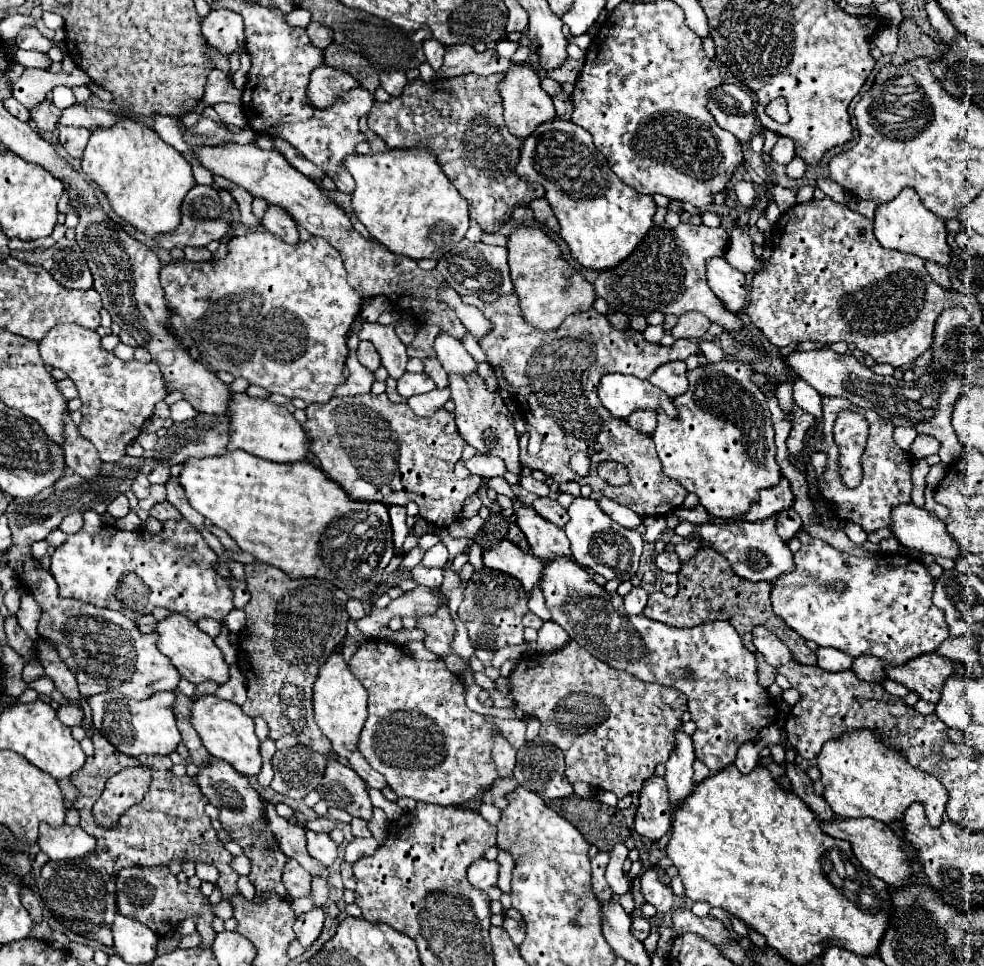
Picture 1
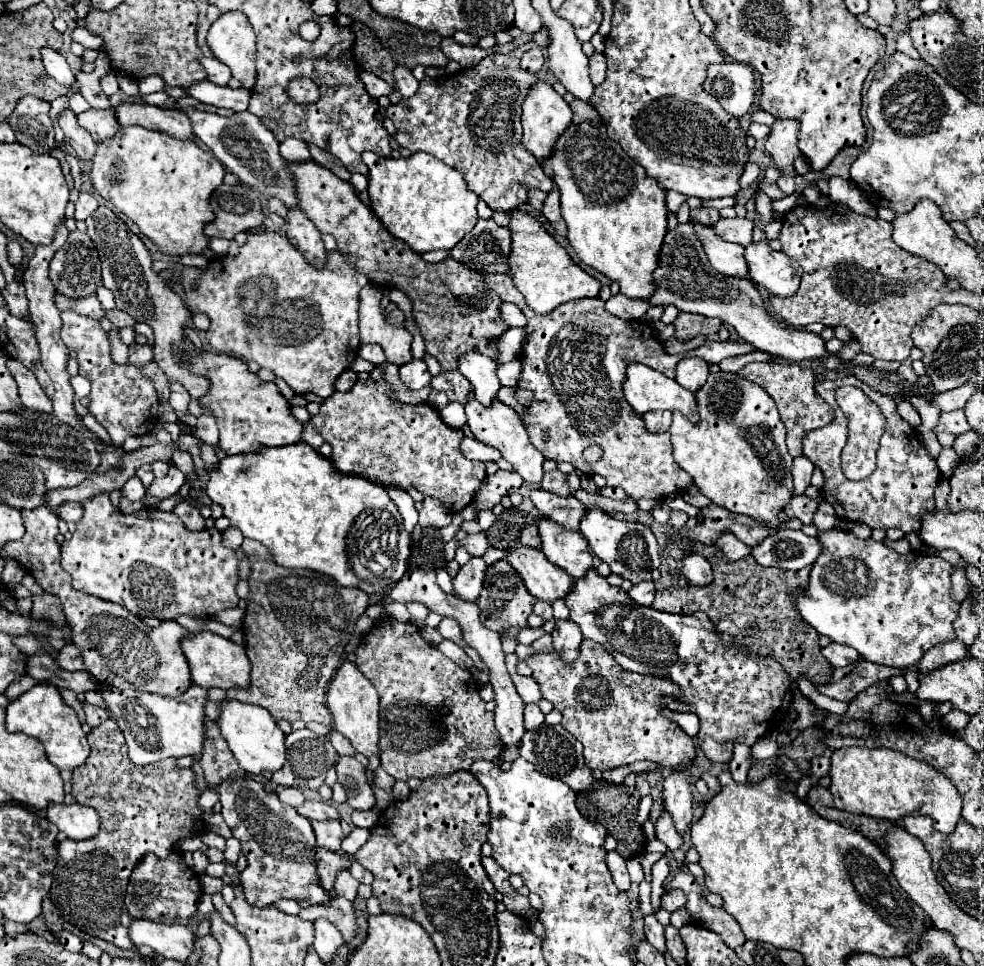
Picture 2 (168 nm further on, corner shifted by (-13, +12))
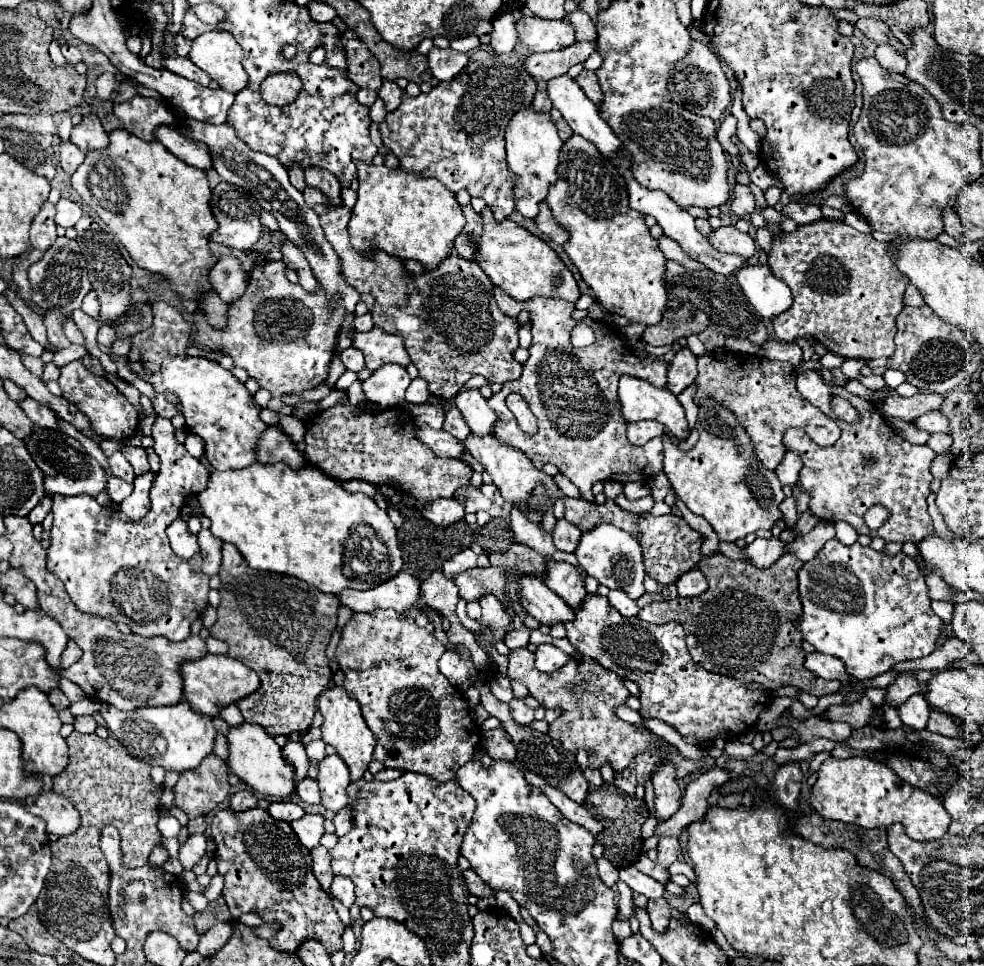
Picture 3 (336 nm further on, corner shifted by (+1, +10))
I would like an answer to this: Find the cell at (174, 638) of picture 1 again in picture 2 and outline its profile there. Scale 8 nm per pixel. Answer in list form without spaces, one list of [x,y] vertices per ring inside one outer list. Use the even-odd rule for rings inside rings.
[[[192,632],[180,640],[180,646],[188,658],[192,682],[204,688],[234,688],[234,686],[248,686],[250,684],[250,660],[246,658],[244,646],[222,638],[214,632]]]

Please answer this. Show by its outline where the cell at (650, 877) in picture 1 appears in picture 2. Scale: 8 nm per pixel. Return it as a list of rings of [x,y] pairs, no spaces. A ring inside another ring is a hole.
[[[666,890],[662,894],[662,908],[668,912],[674,912],[678,908],[686,906],[686,894],[682,890]]]

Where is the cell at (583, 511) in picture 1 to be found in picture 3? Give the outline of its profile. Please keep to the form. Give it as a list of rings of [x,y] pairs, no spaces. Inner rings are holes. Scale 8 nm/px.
[[[600,524],[592,532],[584,532],[576,548],[576,560],[588,576],[596,578],[602,586],[610,590],[624,590],[632,600],[638,600],[646,592],[642,584],[644,582],[644,562],[642,562],[640,544],[632,534],[612,524]]]

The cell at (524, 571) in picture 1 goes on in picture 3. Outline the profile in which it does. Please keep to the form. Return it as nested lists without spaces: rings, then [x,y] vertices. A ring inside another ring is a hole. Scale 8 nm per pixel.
[[[524,574],[520,578],[520,588],[522,608],[540,624],[554,626],[574,620],[572,608],[568,608],[568,604],[564,604],[564,600],[560,600],[560,596],[556,596],[556,592],[552,592],[538,576]]]

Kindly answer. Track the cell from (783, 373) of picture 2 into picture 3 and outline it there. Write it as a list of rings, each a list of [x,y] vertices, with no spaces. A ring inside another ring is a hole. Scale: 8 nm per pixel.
[[[726,348],[718,352],[706,352],[698,356],[698,378],[694,384],[694,402],[700,404],[706,398],[714,398],[718,404],[728,408],[748,432],[756,458],[768,470],[774,470],[782,462],[782,436],[792,426],[802,428],[820,446],[832,446],[840,438],[840,428],[836,422],[800,396],[796,390],[796,370],[788,362],[766,358],[746,360],[746,354],[730,354]]]

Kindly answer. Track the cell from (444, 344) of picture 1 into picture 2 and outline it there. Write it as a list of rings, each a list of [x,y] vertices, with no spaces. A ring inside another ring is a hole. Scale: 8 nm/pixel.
[[[472,350],[472,352],[466,352],[458,358],[458,370],[472,384],[476,398],[484,406],[488,406],[494,400],[496,392],[500,390],[500,380],[496,376],[498,364],[490,356]]]

